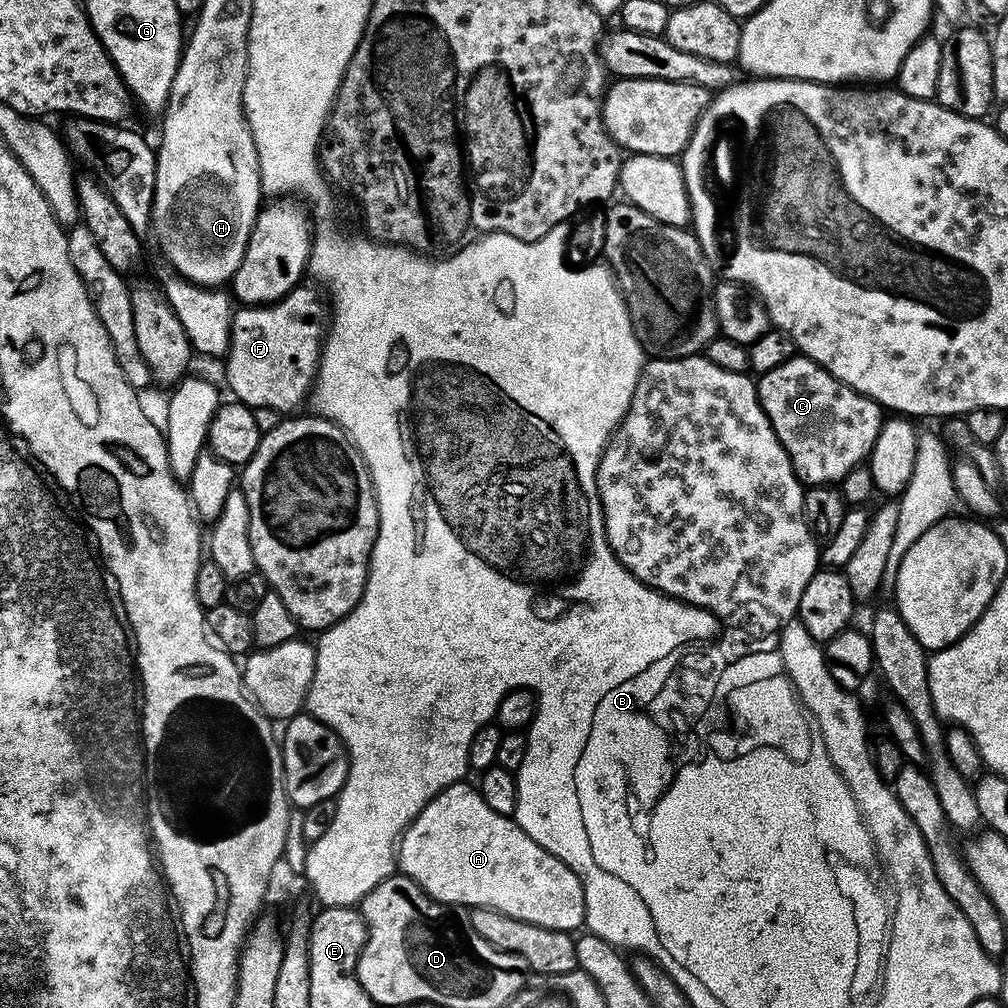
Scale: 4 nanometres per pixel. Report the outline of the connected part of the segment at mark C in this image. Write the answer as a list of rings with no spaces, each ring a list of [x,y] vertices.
[[[795,354],[761,375],[756,393],[762,410],[770,418],[774,434],[778,434],[778,442],[782,442],[797,478],[805,486],[839,485],[844,476],[850,474],[850,470],[861,467],[872,455],[872,447],[886,419],[885,409],[881,408],[879,402],[850,385],[843,384],[827,372],[823,364],[817,364],[803,354]]]

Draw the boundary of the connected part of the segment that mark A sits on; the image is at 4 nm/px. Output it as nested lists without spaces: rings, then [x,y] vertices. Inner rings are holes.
[[[468,782],[459,784],[451,784],[446,786],[428,803],[427,808],[412,821],[406,832],[406,841],[408,845],[402,848],[402,859],[399,861],[398,868],[401,873],[419,886],[423,892],[430,894],[434,899],[440,900],[443,904],[455,904],[457,906],[467,906],[469,909],[474,908],[497,908],[499,912],[505,912],[510,918],[518,918],[524,920],[528,924],[537,924],[543,928],[553,928],[559,932],[569,934],[575,933],[576,927],[581,927],[584,924],[584,887],[582,882],[576,877],[576,872],[570,866],[566,866],[561,857],[554,851],[547,852],[542,845],[533,838],[527,831],[517,826],[515,819],[512,816],[503,816],[498,814],[498,810],[490,810],[490,806],[486,806],[486,802],[482,799],[479,791],[475,787],[472,788]]]

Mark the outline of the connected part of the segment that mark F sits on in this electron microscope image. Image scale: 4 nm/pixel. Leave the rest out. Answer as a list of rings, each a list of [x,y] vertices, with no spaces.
[[[304,287],[293,288],[272,304],[240,306],[233,311],[224,376],[228,379],[229,390],[236,395],[233,397],[253,410],[273,408],[276,412],[284,412],[280,414],[295,413],[299,409],[296,407],[303,400],[305,403],[314,387],[316,369],[320,366],[320,349],[326,335],[326,300],[319,287]]]

